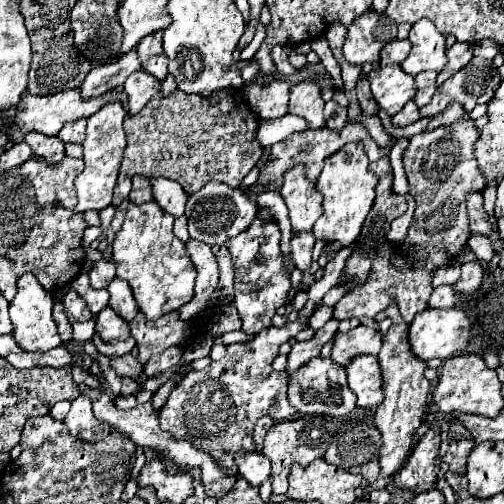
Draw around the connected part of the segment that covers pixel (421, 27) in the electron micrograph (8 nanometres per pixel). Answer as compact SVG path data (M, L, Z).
M422 19L412 25L410 37L412 51L404 59L402 69L408 75L418 75L420 71L442 71L446 67L446 35L442 35L436 25Z

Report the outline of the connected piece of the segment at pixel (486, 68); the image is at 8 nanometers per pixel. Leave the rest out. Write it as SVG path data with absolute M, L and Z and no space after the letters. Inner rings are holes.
M474 57L460 73L440 85L440 89L434 93L432 103L422 107L420 115L432 117L454 101L458 101L466 113L470 113L478 103L490 103L496 87L500 85L500 79L502 77L492 59Z

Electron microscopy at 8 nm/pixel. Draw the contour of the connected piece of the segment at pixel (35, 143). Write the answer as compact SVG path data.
M30 131L24 141L32 147L34 155L42 157L50 165L58 163L64 157L64 143L58 137L48 137L38 131Z

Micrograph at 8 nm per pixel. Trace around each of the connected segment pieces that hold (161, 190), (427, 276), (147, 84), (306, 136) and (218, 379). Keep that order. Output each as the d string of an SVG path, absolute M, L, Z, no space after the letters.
M158 177L158 179L150 179L150 183L152 183L156 203L162 209L166 209L166 213L170 213L174 217L184 215L184 205L186 205L188 195L184 193L184 189L176 181Z
M458 119L452 125L438 127L430 133L420 133L410 139L410 145L404 153L404 171L410 181L410 195L416 201L416 211L426 215L426 219L418 219L418 215L414 217L408 237L400 249L402 255L410 261L410 267L396 269L390 261L390 253L396 253L396 247L380 245L368 279L360 287L352 287L334 307L334 317L338 321L350 317L374 319L388 307L392 299L396 299L406 323L410 323L416 313L428 307L428 297L432 293L432 271L450 263L470 237L466 195L472 191L482 193L486 187L486 179L480 175L474 157L476 139L480 139L480 129L474 125L474 119Z
M134 71L126 83L124 83L124 91L128 93L130 101L128 101L128 111L134 115L138 113L156 93L160 93L160 81L154 75L148 75L146 71Z
M348 123L342 131L332 131L332 129L322 127L320 131L310 131L310 129L308 129L308 131L302 131L302 133L294 133L294 135L290 135L288 139L284 139L284 141L280 141L280 143L276 143L276 145L270 147L270 149L272 149L272 155L270 155L268 163L264 165L264 169L262 169L262 173L260 173L260 183L262 183L264 187L268 187L268 185L282 185L284 173L286 173L288 169L292 169L294 165L300 165L300 163L306 165L306 175L308 175L308 179L310 179L310 181L312 181L312 179L316 181L316 179L318 179L316 175L320 175L320 171L322 171L324 159L326 159L328 155L336 153L340 147L344 147L344 145L350 143L350 141L362 143L362 145L364 145L364 151L366 151L366 155L368 155L370 161L378 161L378 159L384 155L384 151L388 153L388 151L394 147L394 143L396 143L396 139L392 139L392 143L388 143L388 147L378 147L376 141L368 135L368 131L366 131L360 123Z
M288 323L286 327L268 327L254 335L248 343L232 343L226 347L226 355L220 361L212 361L202 371L190 371L170 393L166 405L160 409L160 427L176 439L188 439L192 445L208 451L214 461L228 473L236 473L234 457L238 451L254 451L252 431L260 417L270 417L274 423L288 421L296 417L296 409L288 403L288 385L286 375L272 369L272 361L278 355L278 347L294 337L300 329L308 327L306 323Z

